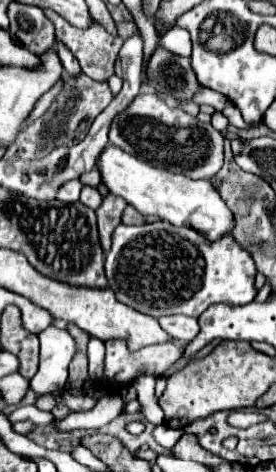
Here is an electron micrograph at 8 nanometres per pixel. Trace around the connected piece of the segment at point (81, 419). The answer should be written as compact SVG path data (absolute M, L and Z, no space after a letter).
M120 394L114 396L104 396L98 400L98 404L88 410L88 412L70 412L66 418L58 420L54 424L56 430L68 430L72 432L74 428L102 428L108 422L112 422L114 418L120 416L120 412L124 410L124 402L120 398Z

